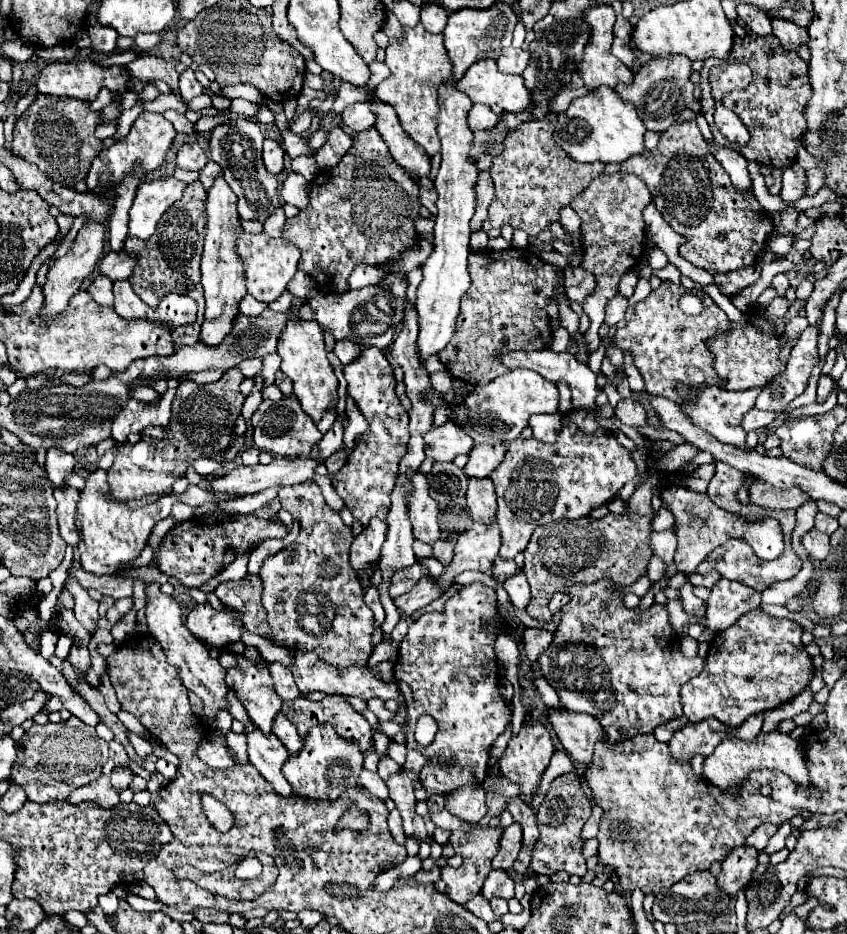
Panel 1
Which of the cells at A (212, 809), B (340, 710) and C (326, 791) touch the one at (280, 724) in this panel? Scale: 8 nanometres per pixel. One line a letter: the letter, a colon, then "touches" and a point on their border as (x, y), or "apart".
A: apart
B: touches (293, 724)
C: touches (300, 748)

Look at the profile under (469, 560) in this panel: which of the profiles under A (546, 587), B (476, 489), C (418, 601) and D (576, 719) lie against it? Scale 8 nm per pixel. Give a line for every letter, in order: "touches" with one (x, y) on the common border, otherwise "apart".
A: apart
B: touches (484, 521)
C: touches (439, 585)
D: apart

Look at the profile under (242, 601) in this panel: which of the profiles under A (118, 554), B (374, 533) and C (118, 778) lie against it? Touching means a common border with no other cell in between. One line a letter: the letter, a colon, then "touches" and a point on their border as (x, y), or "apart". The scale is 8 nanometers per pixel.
A: apart
B: apart
C: apart

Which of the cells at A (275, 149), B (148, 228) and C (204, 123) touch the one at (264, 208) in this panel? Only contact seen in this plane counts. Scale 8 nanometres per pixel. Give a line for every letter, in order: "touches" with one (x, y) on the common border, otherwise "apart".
A: touches (263, 162)
B: apart
C: touches (220, 123)

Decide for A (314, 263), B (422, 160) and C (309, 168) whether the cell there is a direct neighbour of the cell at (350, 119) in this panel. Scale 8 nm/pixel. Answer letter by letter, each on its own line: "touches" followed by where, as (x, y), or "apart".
A: touches (366, 129)
B: touches (373, 113)
C: apart

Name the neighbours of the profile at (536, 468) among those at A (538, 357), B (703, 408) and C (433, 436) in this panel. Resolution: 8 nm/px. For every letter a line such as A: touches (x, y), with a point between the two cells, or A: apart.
A: touches (584, 409)
B: apart
C: apart

